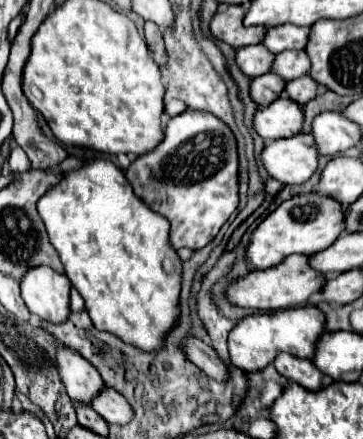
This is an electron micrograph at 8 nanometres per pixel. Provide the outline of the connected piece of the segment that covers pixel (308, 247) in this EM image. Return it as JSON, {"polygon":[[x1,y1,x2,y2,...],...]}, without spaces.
{"polygon":[[317,191,295,195,289,201,281,203,253,233,247,247,247,261,253,269,269,269,279,265,287,255,303,253,313,255,327,249,335,239,345,231,345,213,339,201,319,195]]}

